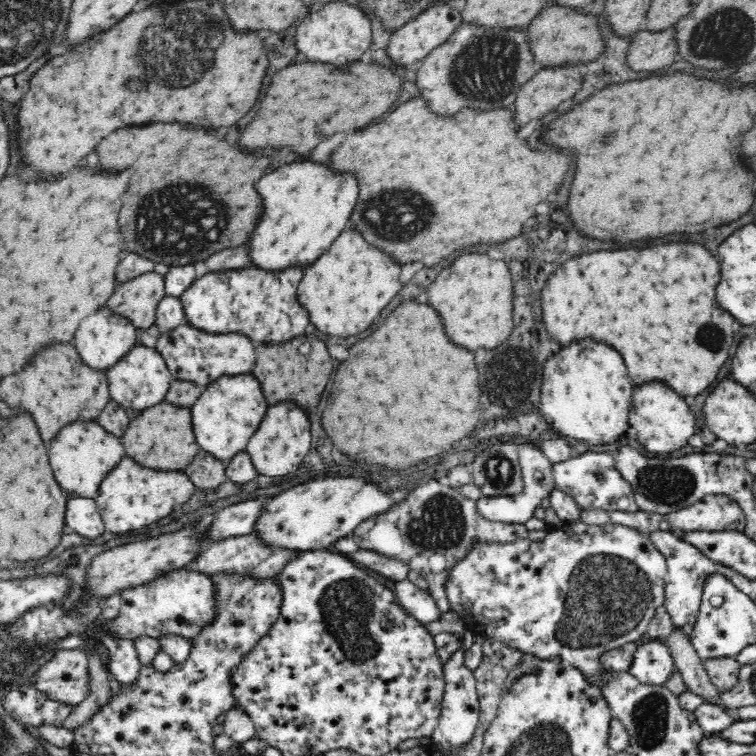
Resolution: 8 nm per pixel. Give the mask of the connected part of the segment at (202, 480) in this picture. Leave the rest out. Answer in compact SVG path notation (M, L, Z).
M200 450L200 454L190 462L190 466L184 470L196 487L202 490L212 490L218 488L222 482L228 479L225 475L225 468L218 458L206 454Z

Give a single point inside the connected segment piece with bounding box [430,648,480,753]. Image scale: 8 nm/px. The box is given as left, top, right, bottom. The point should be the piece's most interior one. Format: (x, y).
(460, 713)

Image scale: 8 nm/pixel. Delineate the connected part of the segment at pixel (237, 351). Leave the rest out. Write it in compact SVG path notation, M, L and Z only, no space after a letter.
M187 320L173 330L162 333L155 348L164 357L174 380L191 381L202 388L224 376L252 373L257 360L256 343L242 332L206 333L190 325Z

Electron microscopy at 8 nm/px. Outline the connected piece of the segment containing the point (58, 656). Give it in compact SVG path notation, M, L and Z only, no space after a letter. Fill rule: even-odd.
M84 648L56 651L52 660L44 664L36 673L34 685L38 690L44 690L44 694L52 700L78 705L88 696L88 664L89 657Z

